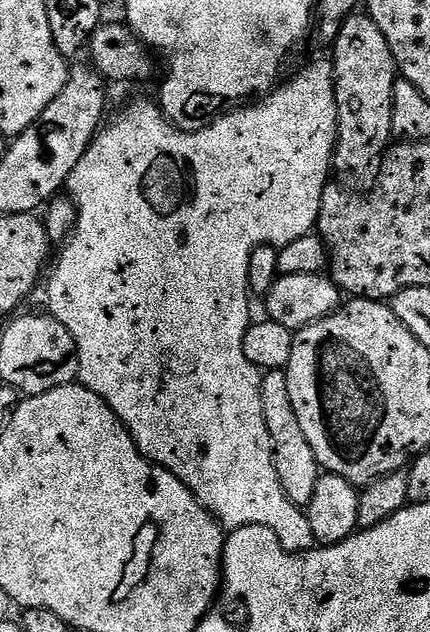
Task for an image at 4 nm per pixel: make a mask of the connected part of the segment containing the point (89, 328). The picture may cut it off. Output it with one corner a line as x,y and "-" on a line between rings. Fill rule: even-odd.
330,60
315,61
300,77
295,77
291,82
280,84
270,95
264,96
260,105
255,103
248,104
242,110
243,121
231,121
235,119
220,119
214,121
209,127
205,127
201,131
193,131
186,133
184,129
179,129
168,121
162,109
154,100
151,101
135,101
128,107
124,113
119,113
115,117
115,122
104,124
99,132
95,135
94,143
87,148
85,155
81,155
81,163
77,163
77,167
73,167
73,175
69,175
65,189
72,201
75,203
76,209
79,210
79,220
75,223
75,231
71,234
66,242
63,254
59,257
59,262
55,265
55,274
46,282
47,285
47,305
50,316
55,317
69,331
69,335
73,335
75,346
79,352
79,375
78,380
89,391
93,391
102,399
105,404
117,415
117,419
129,431
129,435
135,440
135,445
141,451
141,455
146,457
148,461
159,465
162,469
168,469
173,475
177,475
177,479
181,479
181,483
185,483
185,487
189,487
189,491
199,500
207,512
223,526
227,531
242,531
245,527
256,525
257,527
265,527
268,533
274,533
275,540
281,543
281,547
290,553
306,553
309,549
316,548
317,542
313,535
313,527
309,523
306,512
300,506
295,505
285,495
285,487
281,487
281,479
275,470
275,450
271,448
271,440
269,439
269,427
265,427
265,411
261,407
261,383
263,382
263,373
253,363
249,363
249,359
245,359
245,347
243,340
247,334
247,328
253,324
253,316
251,317
251,301
253,302
253,294
249,287
249,261
255,249
262,245
272,245
274,247
282,247
289,245
301,239
302,237
310,237
316,232
319,224
319,213
323,210
323,192
327,190
329,178
327,176
333,173
333,158
335,156
335,143
339,139
339,112
337,111
337,95
335,94
335,66

